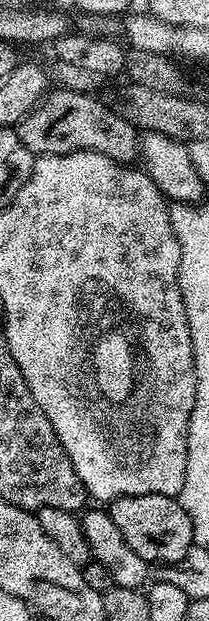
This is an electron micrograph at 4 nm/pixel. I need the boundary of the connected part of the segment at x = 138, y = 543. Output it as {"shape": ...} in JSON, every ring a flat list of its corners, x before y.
{"shape":[[142,494,141,496,123,496,107,505,114,526,118,526,122,538,130,545,130,550,138,558,147,560,153,565,176,564,193,548,192,523,182,510,179,499,162,494]]}

